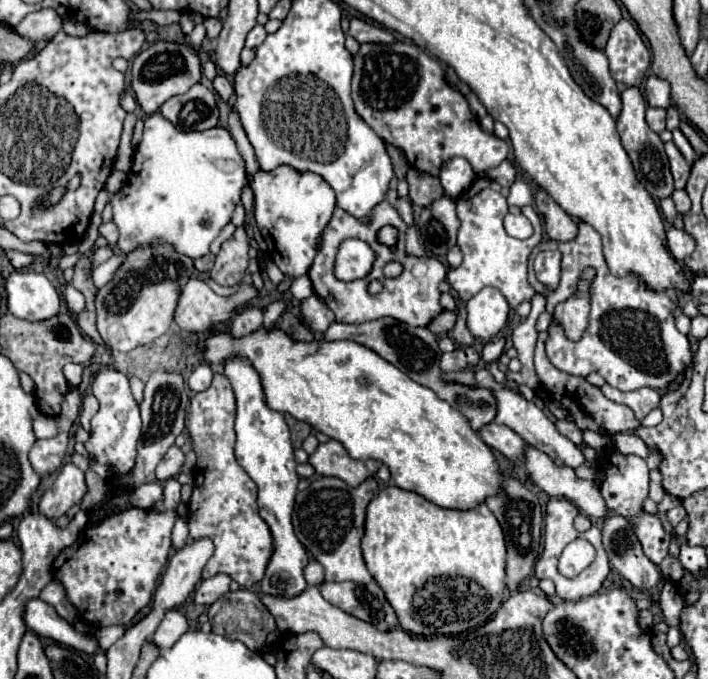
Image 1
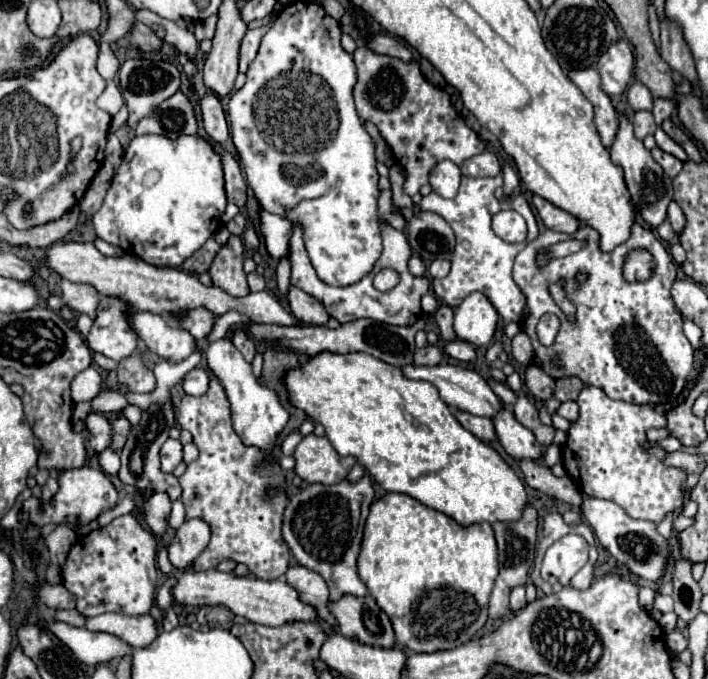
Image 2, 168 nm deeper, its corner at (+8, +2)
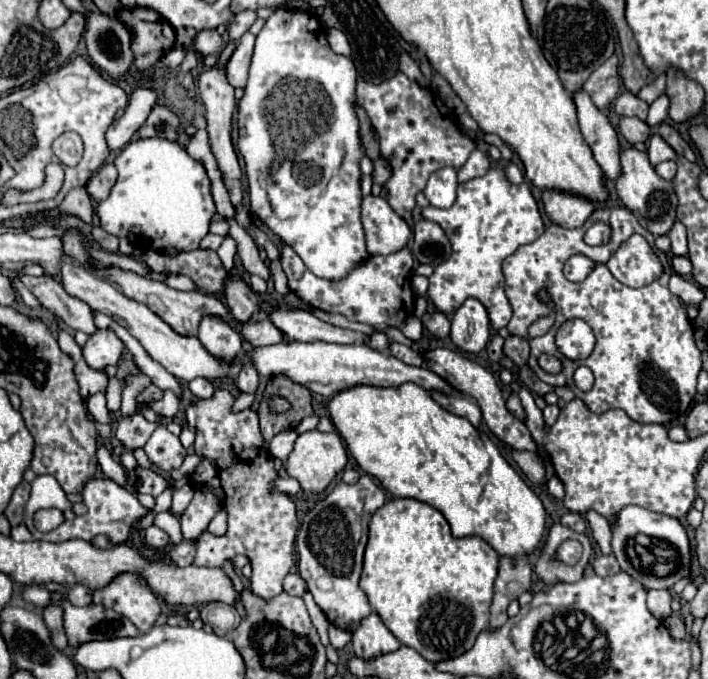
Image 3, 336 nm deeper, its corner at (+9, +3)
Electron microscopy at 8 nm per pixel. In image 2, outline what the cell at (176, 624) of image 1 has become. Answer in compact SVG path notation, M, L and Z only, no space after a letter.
M101 614L95 618L87 618L87 630L91 632L107 632L121 638L131 648L147 648L153 644L155 636L159 636L159 622L147 616L123 616L123 614Z

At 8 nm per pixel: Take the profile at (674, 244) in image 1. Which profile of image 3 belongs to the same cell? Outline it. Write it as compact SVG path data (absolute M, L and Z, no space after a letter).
M674 257L672 259L672 269L678 275L688 275L692 271L692 263L688 257Z

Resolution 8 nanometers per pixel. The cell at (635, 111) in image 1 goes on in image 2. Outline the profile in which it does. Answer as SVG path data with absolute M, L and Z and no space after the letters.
M627 114L619 116L619 130L617 136L613 140L611 146L611 160L615 164L619 164L625 172L625 182L627 188L631 192L631 200L637 208L637 212L653 226L657 228L665 216L667 216L667 206L673 200L673 188L671 188L671 178L665 176L663 168L659 168L659 164L653 160L651 152L643 146L643 142L639 138L635 138L633 128L631 128L631 120L627 118Z

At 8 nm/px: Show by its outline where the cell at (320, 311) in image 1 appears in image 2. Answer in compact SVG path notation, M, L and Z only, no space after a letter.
M291 288L289 290L289 308L291 314L303 322L303 324L327 324L329 316L327 310L323 308L323 304L319 304L319 300L315 300L313 296L307 296L307 292L303 292L301 288Z

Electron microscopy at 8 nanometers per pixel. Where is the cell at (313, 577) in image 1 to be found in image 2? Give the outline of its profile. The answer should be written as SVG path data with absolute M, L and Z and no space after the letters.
M295 564L295 566L287 568L285 578L287 578L287 584L291 584L299 592L303 602L313 604L317 608L319 618L323 618L329 624L335 624L335 618L329 614L329 610L325 606L325 602L329 600L327 584L317 572L311 572L309 568L303 568L301 564Z

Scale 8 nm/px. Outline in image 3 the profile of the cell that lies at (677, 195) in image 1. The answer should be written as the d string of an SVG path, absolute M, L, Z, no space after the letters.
M676 221L676 225L668 233L668 237L672 241L672 253L684 257L688 253L688 247L686 247L686 229L684 229L684 225L680 221Z

